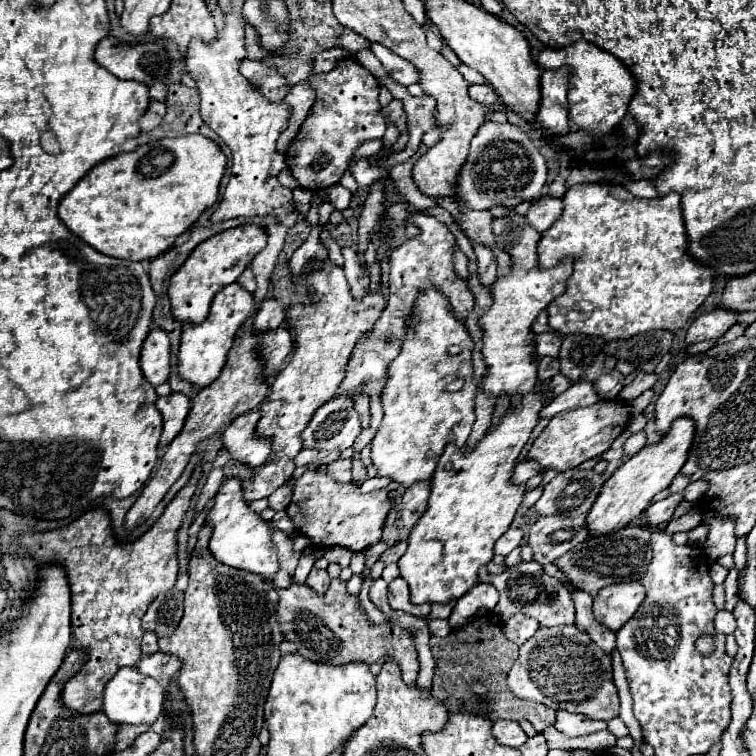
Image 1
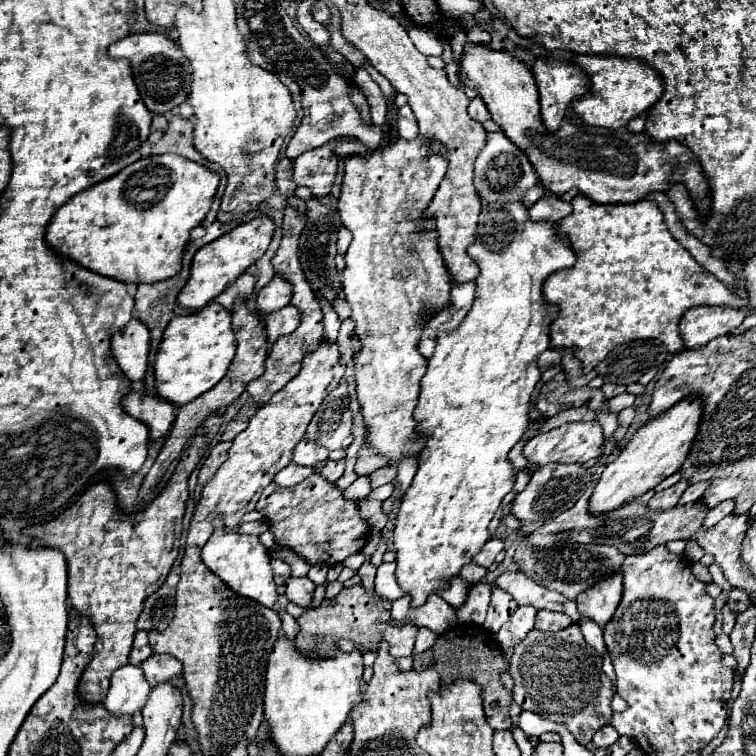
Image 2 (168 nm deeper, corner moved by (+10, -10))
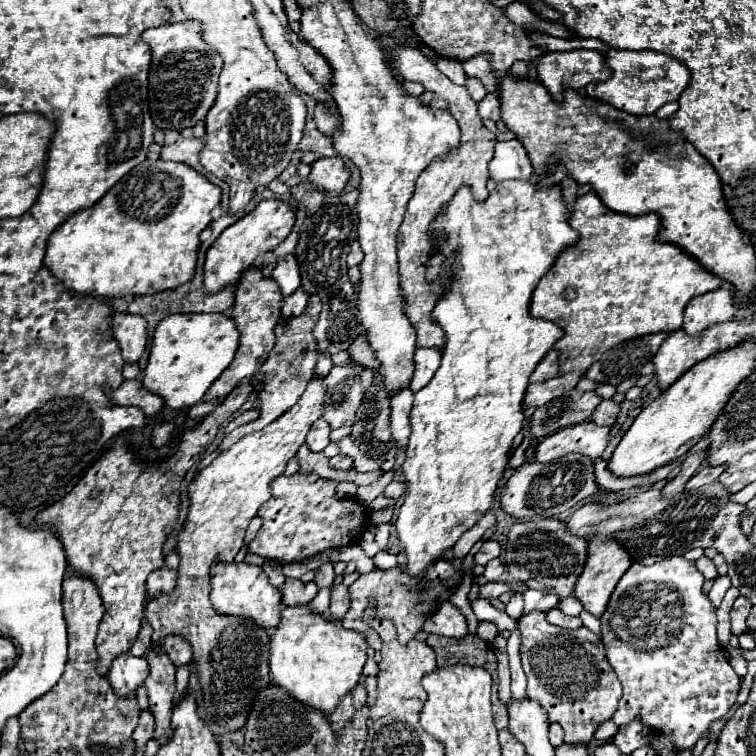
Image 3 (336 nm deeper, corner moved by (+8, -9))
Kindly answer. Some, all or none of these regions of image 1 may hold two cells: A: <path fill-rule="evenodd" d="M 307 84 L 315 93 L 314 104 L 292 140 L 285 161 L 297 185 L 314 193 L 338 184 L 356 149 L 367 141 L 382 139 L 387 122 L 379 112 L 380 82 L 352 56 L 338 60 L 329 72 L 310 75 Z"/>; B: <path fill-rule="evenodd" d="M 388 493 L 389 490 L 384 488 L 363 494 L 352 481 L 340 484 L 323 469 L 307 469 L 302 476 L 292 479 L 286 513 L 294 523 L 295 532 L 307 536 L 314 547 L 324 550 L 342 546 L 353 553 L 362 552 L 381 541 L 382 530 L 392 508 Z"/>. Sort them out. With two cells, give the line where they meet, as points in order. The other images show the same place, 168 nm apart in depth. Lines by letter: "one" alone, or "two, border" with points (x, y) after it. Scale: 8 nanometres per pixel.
A: one
B: one

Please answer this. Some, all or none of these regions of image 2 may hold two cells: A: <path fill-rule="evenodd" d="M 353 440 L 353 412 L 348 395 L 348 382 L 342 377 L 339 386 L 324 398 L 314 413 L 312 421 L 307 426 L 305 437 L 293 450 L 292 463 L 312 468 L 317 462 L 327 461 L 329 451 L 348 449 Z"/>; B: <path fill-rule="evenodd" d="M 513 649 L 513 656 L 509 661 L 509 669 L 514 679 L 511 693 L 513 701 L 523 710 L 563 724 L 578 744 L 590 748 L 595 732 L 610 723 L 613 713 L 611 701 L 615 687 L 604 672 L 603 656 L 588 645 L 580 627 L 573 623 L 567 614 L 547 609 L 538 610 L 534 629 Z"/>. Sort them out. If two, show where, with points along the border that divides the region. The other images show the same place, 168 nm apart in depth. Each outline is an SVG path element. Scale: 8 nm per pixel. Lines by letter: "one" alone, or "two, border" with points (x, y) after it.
A: two, border (305, 437), (307, 436), (320, 443), (328, 451)
B: two, border (573, 623), (555, 631), (535, 628)

